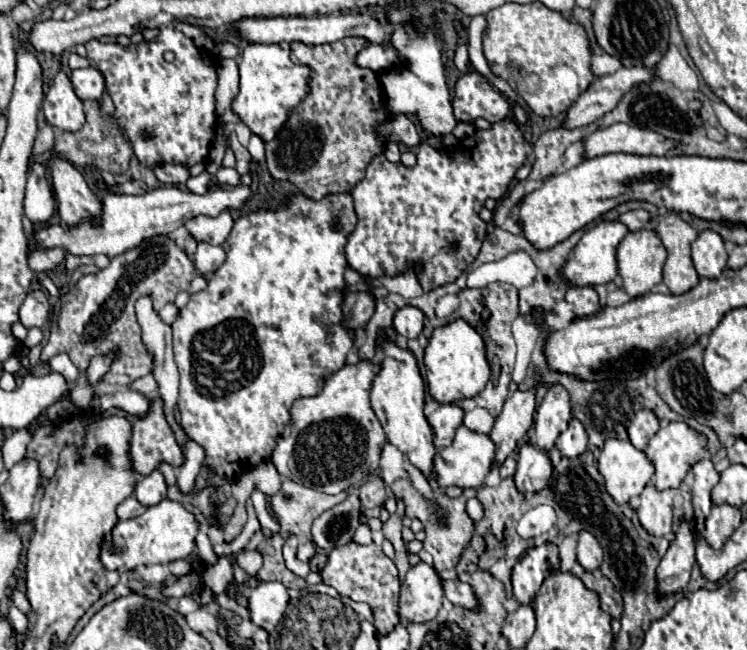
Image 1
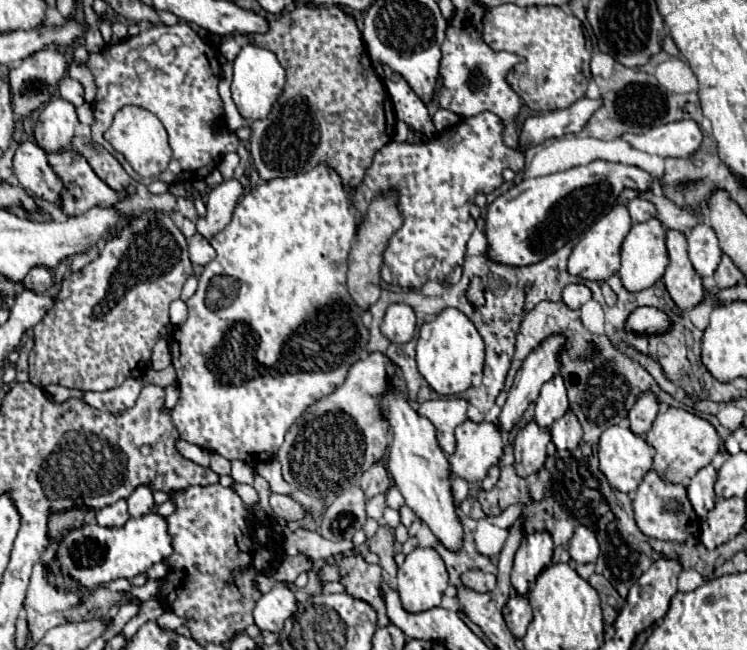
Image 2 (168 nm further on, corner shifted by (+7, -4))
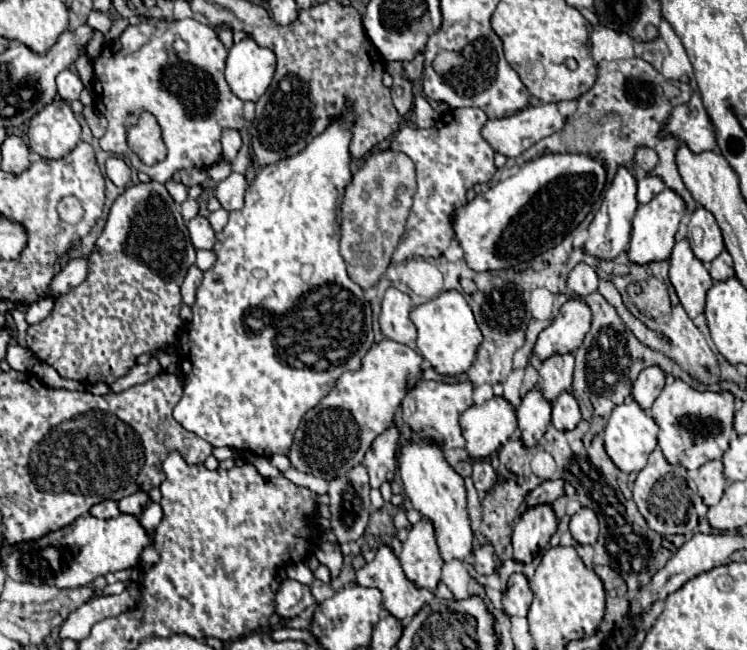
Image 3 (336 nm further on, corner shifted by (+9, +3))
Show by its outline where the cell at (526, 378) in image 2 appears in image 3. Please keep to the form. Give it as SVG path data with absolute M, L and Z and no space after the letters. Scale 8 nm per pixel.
M567 300L553 322L539 334L533 354L545 360L553 354L573 352L591 328L591 308L583 300Z

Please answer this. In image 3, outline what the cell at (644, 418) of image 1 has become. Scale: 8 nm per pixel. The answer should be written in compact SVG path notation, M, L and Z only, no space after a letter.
M647 366L633 382L633 398L643 410L649 410L665 386L665 372L659 366Z

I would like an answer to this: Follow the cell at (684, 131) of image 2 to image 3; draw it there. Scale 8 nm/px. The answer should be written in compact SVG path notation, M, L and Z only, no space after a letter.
M695 90L691 100L683 106L677 106L671 112L671 118L661 132L661 136L675 136L677 140L685 142L693 152L713 150L717 146L713 122L701 102L701 94Z

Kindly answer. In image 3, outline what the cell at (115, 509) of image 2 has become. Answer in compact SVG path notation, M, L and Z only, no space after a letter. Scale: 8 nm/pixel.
M103 500L103 502L95 504L95 506L89 510L89 514L95 516L95 518L117 518L117 516L119 516L117 502L113 502L113 500Z

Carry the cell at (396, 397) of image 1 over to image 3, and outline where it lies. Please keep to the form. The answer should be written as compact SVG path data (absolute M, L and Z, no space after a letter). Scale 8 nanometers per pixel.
M431 440L411 442L401 446L399 452L399 478L403 482L405 494L409 496L413 508L421 512L423 518L429 518L435 526L439 554L445 562L465 560L473 550L475 534L467 516L467 498L463 478L447 464L443 450Z

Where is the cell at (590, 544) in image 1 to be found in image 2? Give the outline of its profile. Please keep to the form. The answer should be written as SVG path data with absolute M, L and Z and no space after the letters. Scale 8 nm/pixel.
M583 525L577 527L575 535L569 543L569 555L577 565L595 563L597 555L599 555L599 543L595 539L595 533Z

